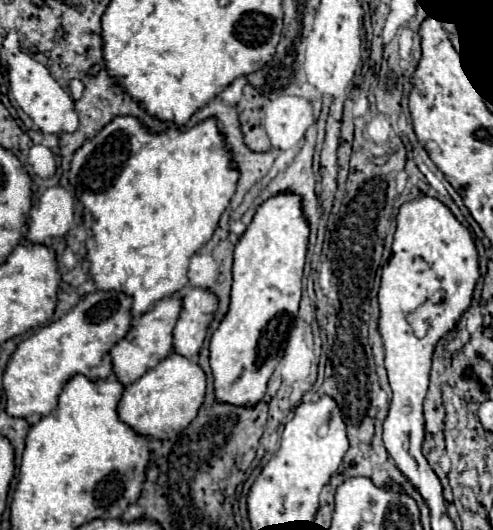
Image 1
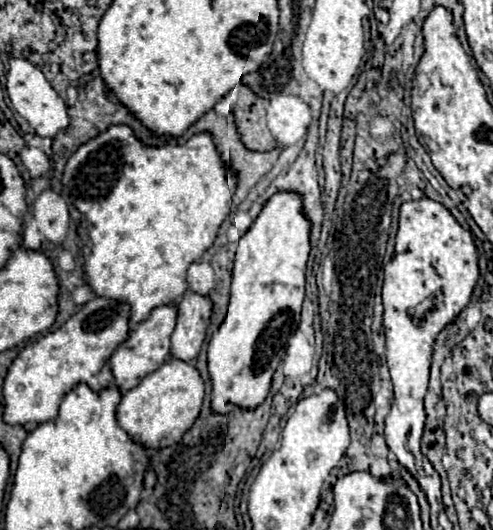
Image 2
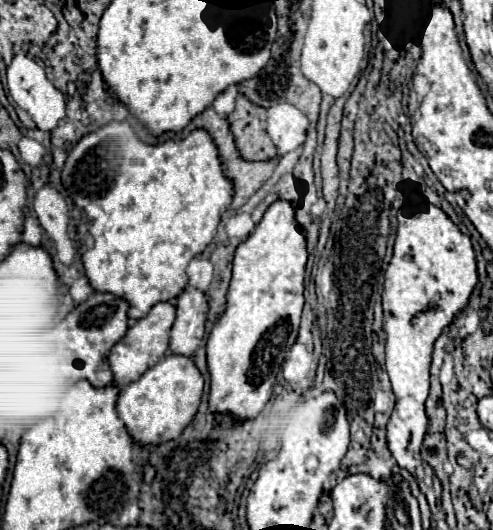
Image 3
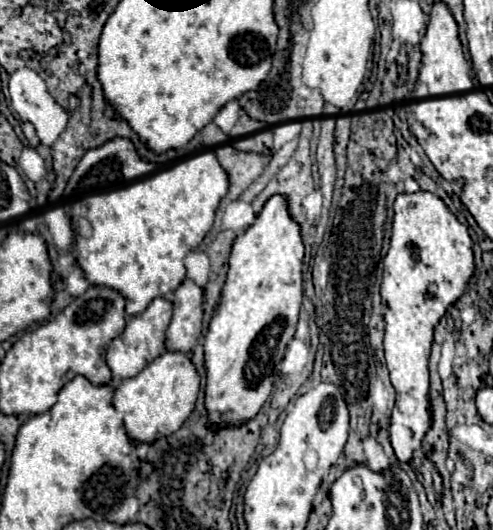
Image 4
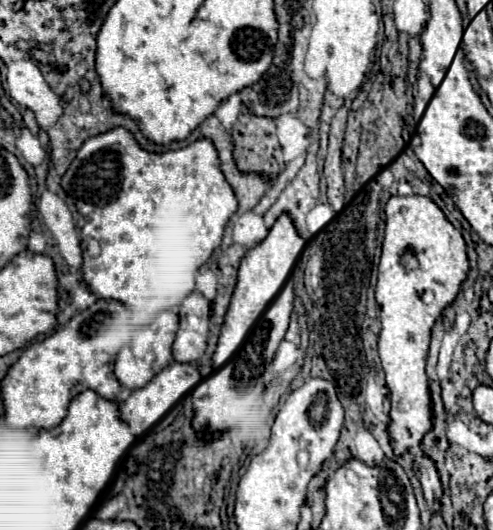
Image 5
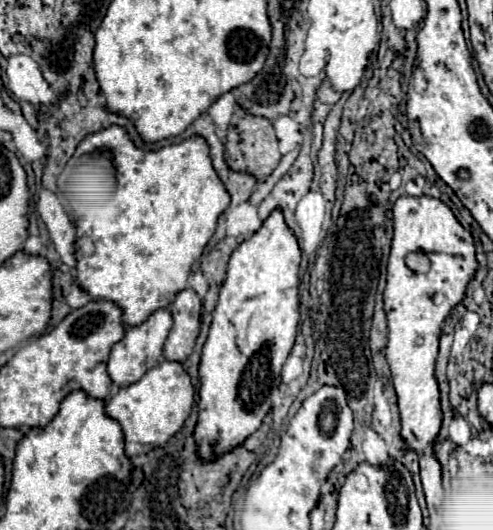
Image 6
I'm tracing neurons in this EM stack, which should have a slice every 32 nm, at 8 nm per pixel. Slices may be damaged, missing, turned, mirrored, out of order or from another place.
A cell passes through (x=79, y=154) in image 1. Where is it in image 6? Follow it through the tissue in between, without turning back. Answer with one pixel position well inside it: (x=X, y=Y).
(x=145, y=219)

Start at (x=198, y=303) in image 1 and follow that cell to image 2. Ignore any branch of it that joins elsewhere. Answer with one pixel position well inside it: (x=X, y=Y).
(x=196, y=311)

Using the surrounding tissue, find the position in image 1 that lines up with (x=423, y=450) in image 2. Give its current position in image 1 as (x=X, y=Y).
(x=424, y=454)

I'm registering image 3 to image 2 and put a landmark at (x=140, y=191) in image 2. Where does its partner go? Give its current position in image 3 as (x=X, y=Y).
(x=141, y=185)

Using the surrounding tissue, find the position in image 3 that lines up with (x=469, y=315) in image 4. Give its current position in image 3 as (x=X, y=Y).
(x=471, y=323)

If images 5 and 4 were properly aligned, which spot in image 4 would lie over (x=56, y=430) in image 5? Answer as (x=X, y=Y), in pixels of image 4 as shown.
(x=44, y=417)

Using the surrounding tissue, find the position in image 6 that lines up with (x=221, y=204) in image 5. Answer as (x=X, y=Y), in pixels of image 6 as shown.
(x=214, y=197)

